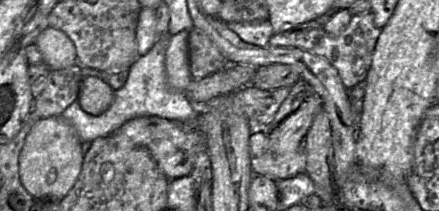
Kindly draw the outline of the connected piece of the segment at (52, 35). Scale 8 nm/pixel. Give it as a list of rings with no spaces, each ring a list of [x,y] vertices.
[[[46,27],[39,33],[34,44],[43,56],[43,63],[51,71],[67,68],[77,62],[75,46],[61,30]]]

